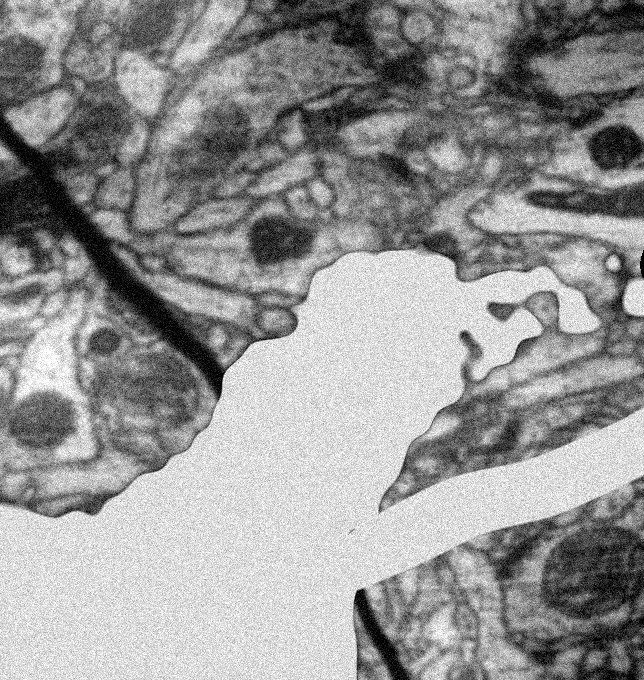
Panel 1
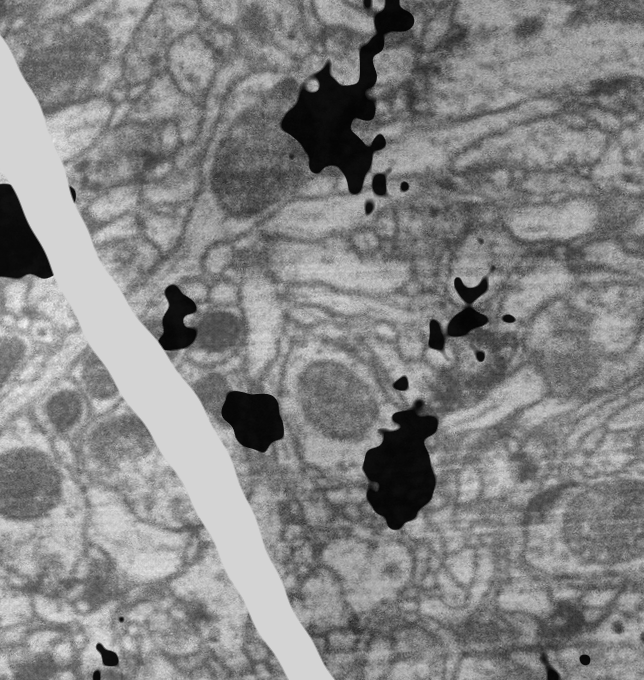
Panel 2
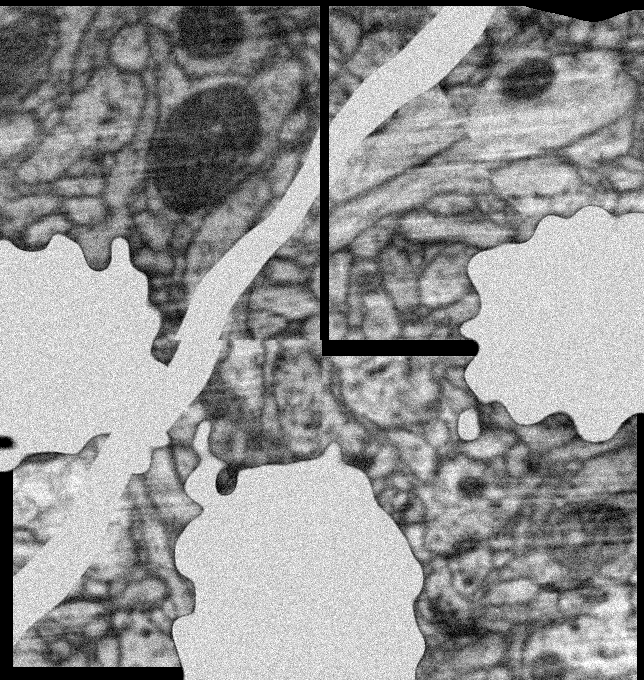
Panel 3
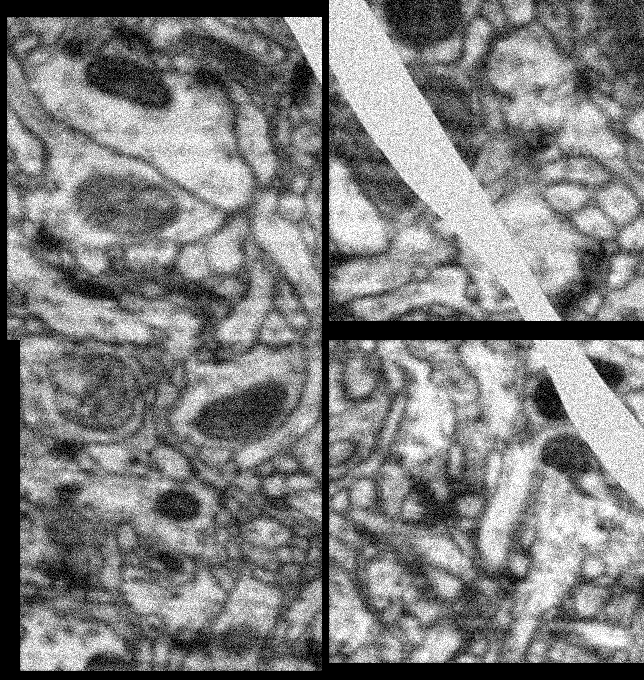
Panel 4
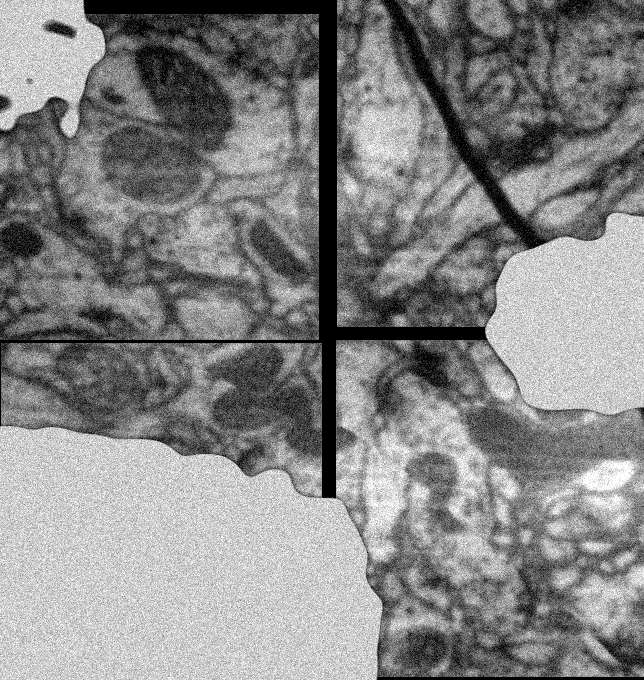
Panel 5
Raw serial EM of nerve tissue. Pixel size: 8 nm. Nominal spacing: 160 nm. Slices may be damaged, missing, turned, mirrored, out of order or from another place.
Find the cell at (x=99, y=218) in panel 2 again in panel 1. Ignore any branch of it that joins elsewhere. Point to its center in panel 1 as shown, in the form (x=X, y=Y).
(x=78, y=190)

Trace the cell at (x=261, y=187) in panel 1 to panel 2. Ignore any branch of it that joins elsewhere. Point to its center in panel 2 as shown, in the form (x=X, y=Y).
(x=428, y=153)

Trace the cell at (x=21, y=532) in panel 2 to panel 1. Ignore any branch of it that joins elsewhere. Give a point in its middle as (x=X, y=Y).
(x=48, y=421)

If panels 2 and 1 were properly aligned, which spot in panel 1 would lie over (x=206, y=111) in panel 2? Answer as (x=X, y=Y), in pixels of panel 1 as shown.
(x=145, y=112)

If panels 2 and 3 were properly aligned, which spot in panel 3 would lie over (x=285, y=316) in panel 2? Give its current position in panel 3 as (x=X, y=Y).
(x=257, y=327)

